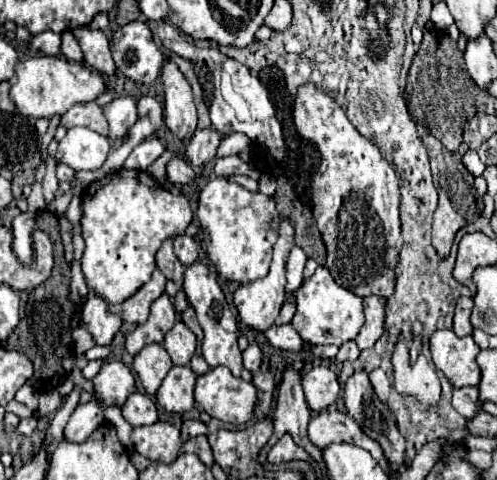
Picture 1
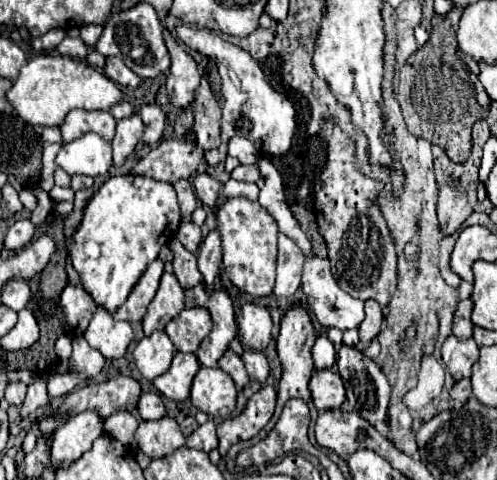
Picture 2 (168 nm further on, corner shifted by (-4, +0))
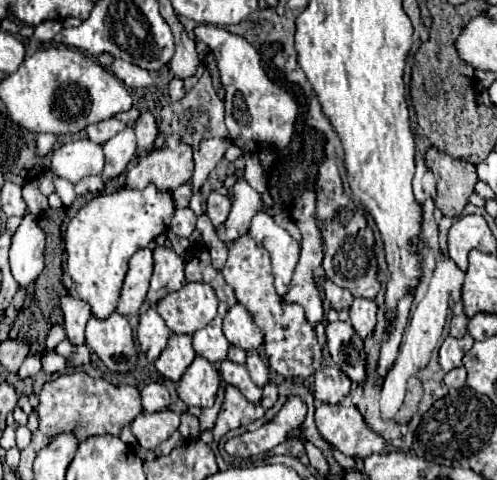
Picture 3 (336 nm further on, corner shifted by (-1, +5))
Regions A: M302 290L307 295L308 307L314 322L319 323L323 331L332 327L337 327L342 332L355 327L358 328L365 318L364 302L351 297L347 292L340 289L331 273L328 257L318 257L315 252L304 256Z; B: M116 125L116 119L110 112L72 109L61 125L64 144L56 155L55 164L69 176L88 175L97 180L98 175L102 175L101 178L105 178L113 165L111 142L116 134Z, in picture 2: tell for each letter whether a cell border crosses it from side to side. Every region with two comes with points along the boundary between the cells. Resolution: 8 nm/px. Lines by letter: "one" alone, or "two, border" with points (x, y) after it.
A: one
B: two, border (110, 142), (99, 134), (86, 132), (80, 137), (64, 143)

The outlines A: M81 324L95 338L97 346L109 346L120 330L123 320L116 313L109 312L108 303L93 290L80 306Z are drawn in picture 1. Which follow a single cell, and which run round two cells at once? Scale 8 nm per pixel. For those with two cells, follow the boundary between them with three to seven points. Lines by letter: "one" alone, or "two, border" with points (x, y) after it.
A: one

